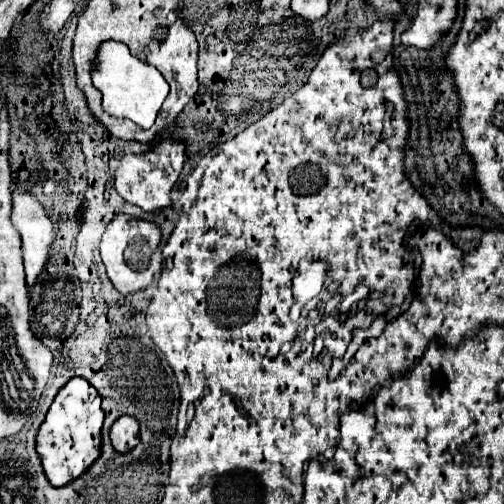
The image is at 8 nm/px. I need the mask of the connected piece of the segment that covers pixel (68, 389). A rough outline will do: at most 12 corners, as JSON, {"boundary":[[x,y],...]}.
{"boundary":[[83,378],[55,396],[39,432],[47,480],[65,486],[99,456],[101,396]]}

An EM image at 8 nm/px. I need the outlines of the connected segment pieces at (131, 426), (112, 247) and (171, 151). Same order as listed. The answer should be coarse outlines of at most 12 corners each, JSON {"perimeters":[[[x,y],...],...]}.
{"perimeters":[[[121,416],[111,426],[111,444],[125,454],[139,444],[139,424]],[[117,214],[101,238],[101,260],[121,294],[153,282],[149,260],[161,230]],[[185,146],[125,156],[115,188],[147,212],[171,206]]]}

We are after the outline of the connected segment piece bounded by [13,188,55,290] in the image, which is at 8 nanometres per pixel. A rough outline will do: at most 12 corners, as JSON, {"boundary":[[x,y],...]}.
{"boundary":[[13,188],[31,290],[49,260],[55,232],[43,206]]}

